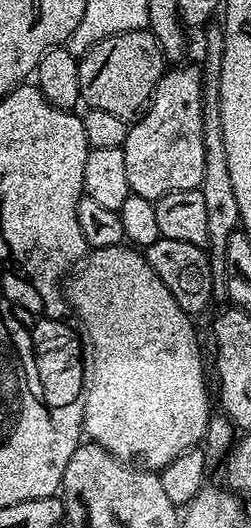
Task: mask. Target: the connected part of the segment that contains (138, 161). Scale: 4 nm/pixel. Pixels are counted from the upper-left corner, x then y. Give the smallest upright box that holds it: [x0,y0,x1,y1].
[123,64,206,202]

